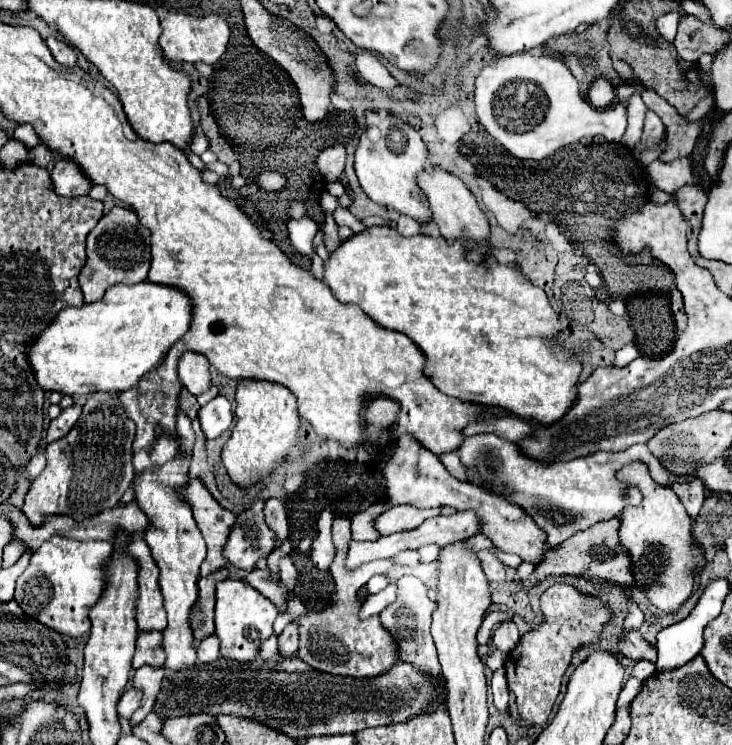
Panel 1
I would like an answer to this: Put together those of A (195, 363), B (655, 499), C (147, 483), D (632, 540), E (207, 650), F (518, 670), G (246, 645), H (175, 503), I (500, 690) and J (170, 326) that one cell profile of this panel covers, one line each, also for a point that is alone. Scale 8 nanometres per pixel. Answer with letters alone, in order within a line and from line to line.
A
B D
C H
E
F
G
I
J

